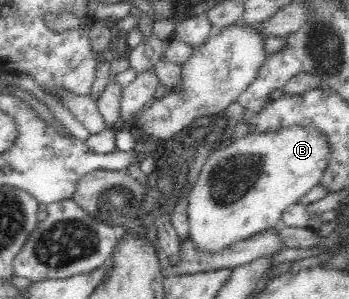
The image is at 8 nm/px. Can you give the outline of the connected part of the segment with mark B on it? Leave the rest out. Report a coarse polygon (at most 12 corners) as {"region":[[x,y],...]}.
{"region":[[318,130],[208,156],[188,237],[212,254],[275,228],[331,156]]}

